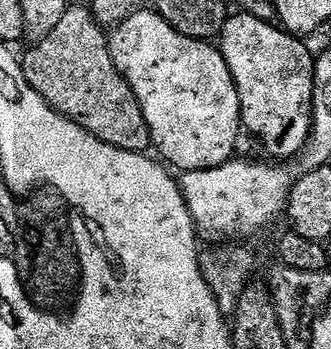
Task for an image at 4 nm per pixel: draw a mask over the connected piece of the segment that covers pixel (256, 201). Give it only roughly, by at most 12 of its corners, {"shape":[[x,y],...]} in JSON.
{"shape":[[287,166],[182,173],[200,237],[243,242],[284,215]]}

